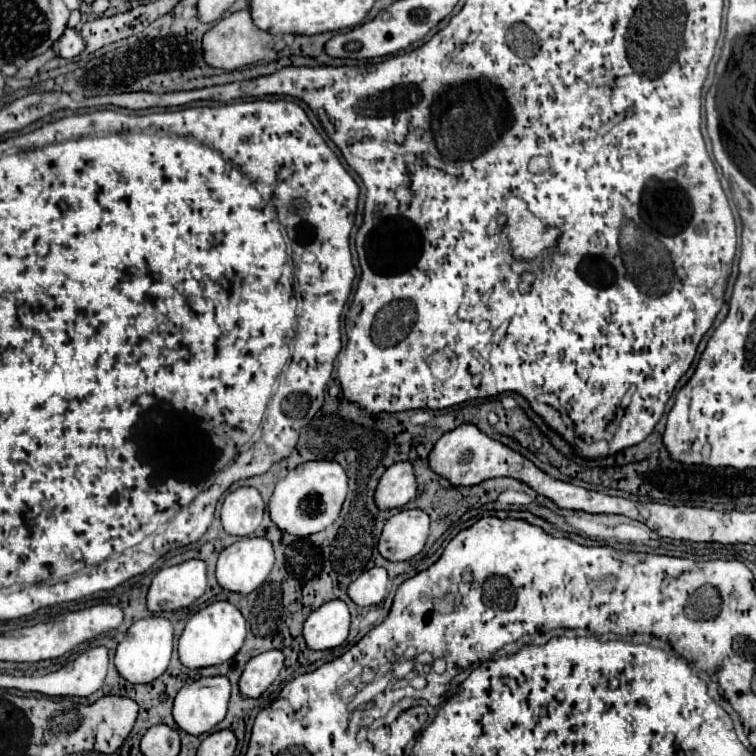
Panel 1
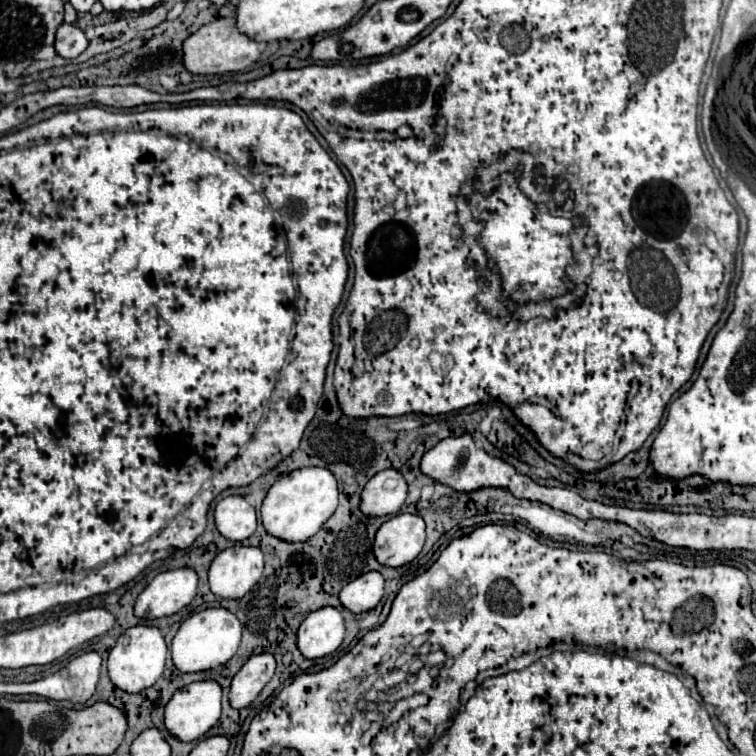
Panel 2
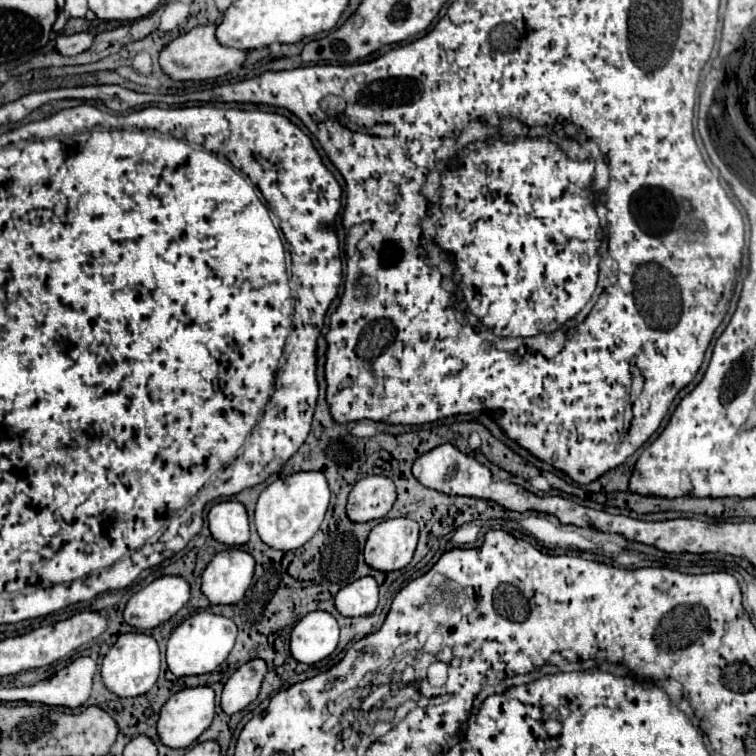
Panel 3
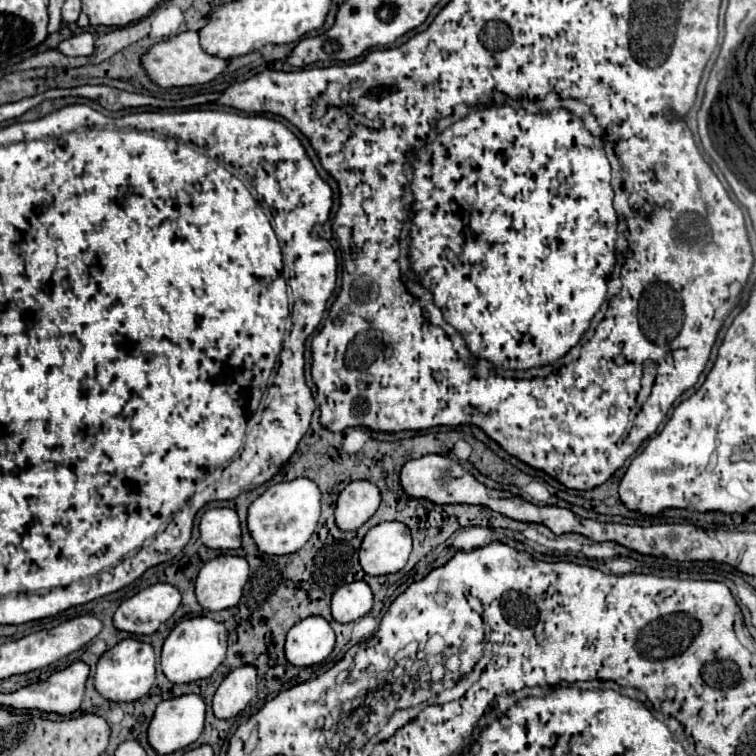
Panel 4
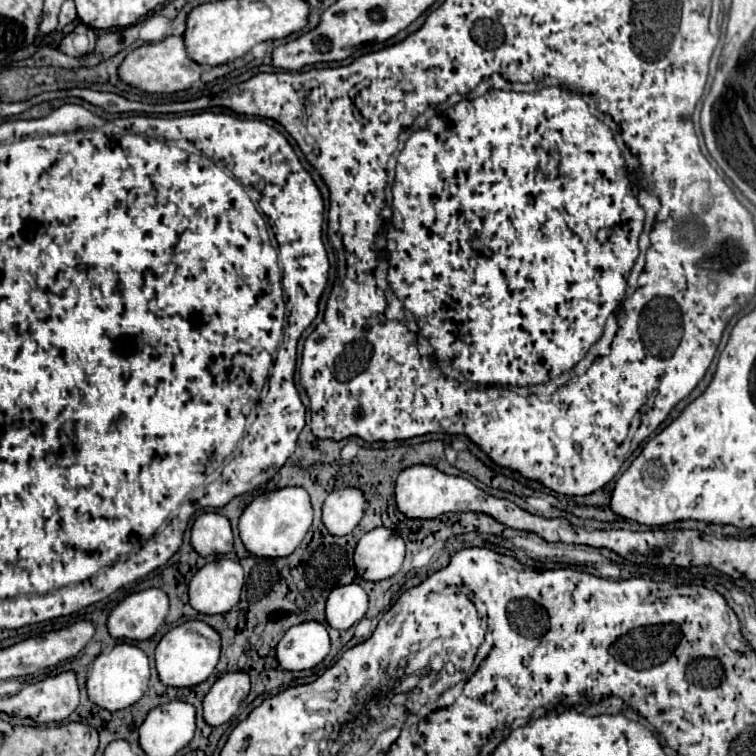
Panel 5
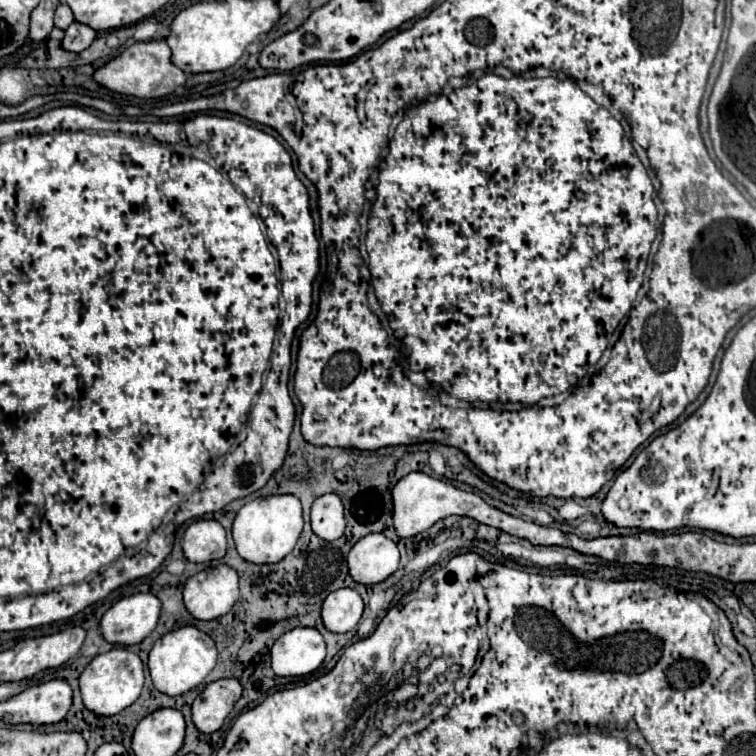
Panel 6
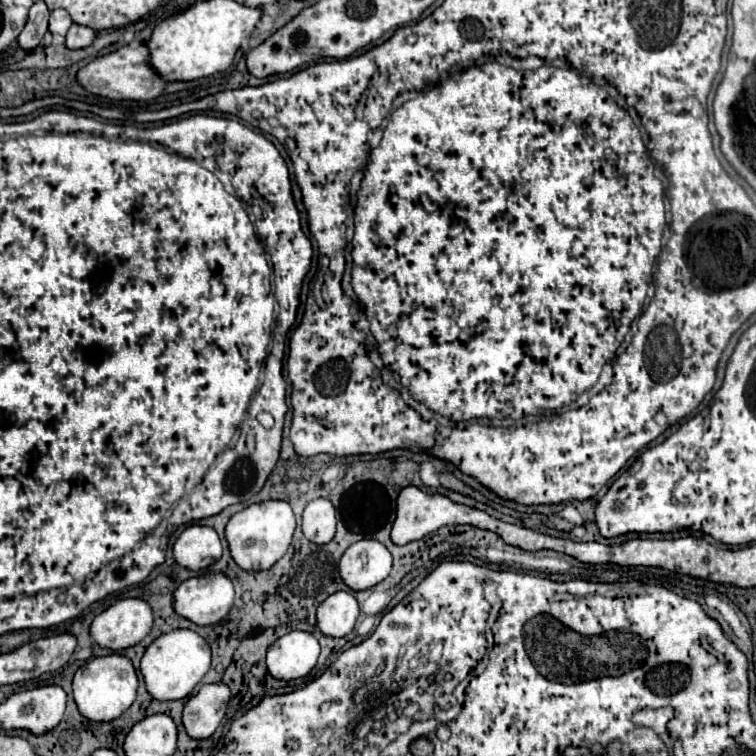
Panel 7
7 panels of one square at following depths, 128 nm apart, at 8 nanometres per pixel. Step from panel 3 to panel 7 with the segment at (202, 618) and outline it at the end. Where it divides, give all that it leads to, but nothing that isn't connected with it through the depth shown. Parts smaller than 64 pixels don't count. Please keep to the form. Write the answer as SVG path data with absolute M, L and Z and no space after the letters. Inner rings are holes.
M172 630L168 634L162 634L146 648L140 662L140 672L152 698L160 702L180 700L186 698L204 678L204 674L210 668L210 656L212 656L210 646L200 634L196 634L194 630Z

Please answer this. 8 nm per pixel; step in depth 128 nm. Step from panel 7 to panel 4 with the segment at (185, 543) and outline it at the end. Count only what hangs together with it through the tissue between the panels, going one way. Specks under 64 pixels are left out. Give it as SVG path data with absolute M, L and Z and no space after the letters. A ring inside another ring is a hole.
M210 508L200 520L200 540L214 550L234 550L242 544L242 528L234 508Z

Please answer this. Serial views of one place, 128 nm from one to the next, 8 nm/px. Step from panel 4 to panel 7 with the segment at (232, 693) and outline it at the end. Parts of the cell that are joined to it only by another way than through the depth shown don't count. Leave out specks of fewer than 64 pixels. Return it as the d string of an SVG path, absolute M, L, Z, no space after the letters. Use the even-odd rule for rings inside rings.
M222 682L204 684L184 706L184 726L188 736L210 738L220 726L230 700L230 688Z

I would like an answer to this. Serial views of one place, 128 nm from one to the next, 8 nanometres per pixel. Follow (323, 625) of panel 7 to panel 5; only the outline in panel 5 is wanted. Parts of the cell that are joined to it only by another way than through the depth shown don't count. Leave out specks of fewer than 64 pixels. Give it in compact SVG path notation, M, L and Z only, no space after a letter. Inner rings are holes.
M358 584L338 586L326 600L326 620L336 630L348 630L354 622L362 620L366 610L368 596Z

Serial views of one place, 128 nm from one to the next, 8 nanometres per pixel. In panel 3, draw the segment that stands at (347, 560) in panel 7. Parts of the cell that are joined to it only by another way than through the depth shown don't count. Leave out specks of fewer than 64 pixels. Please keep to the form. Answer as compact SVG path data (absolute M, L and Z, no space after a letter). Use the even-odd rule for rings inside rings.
M392 518L382 520L372 528L364 558L368 566L390 572L404 568L416 550L418 544L418 524L410 518Z

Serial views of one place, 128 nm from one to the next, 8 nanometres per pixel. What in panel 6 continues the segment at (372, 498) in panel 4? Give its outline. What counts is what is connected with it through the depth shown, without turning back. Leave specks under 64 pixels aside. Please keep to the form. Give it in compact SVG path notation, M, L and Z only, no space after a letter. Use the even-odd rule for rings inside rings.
M336 494L320 496L312 506L312 530L322 540L338 540L346 530L344 504Z

